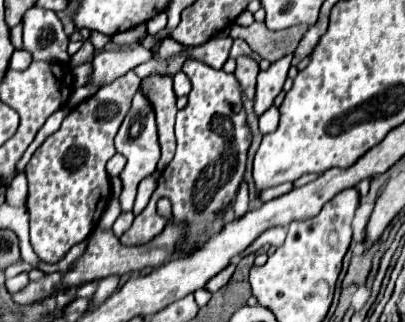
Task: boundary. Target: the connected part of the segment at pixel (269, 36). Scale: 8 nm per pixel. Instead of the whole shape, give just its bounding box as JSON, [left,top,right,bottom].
[229,22,307,62]

